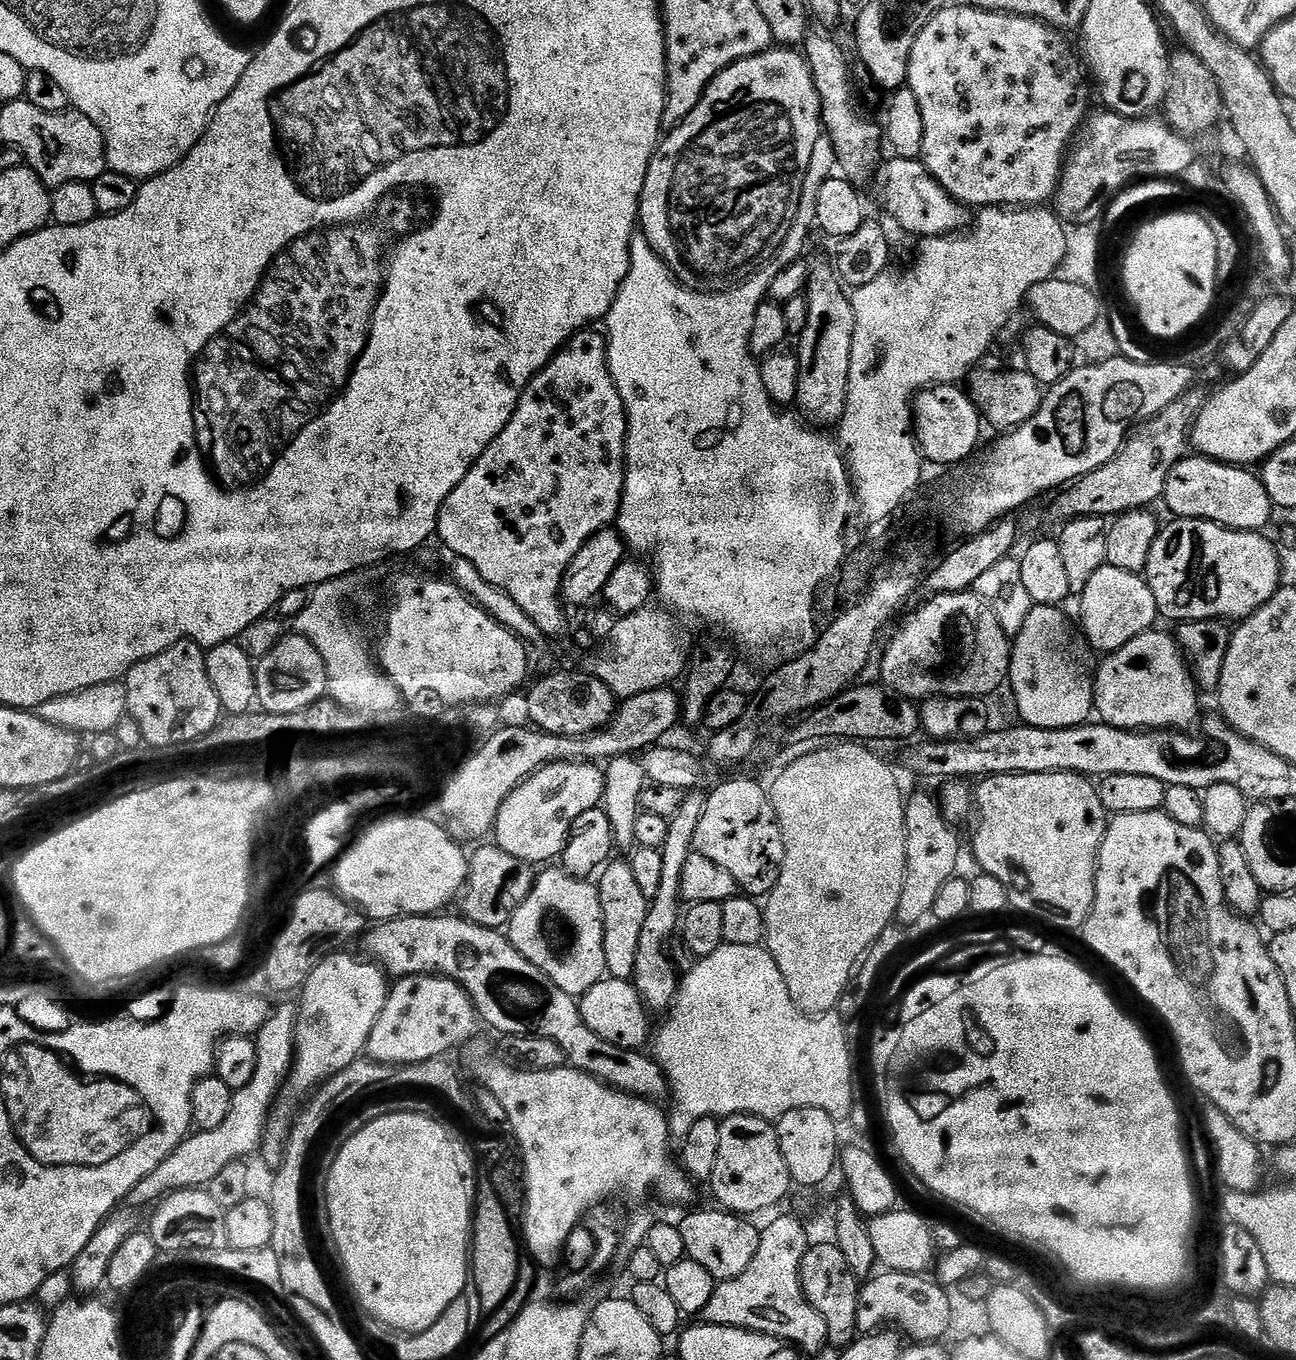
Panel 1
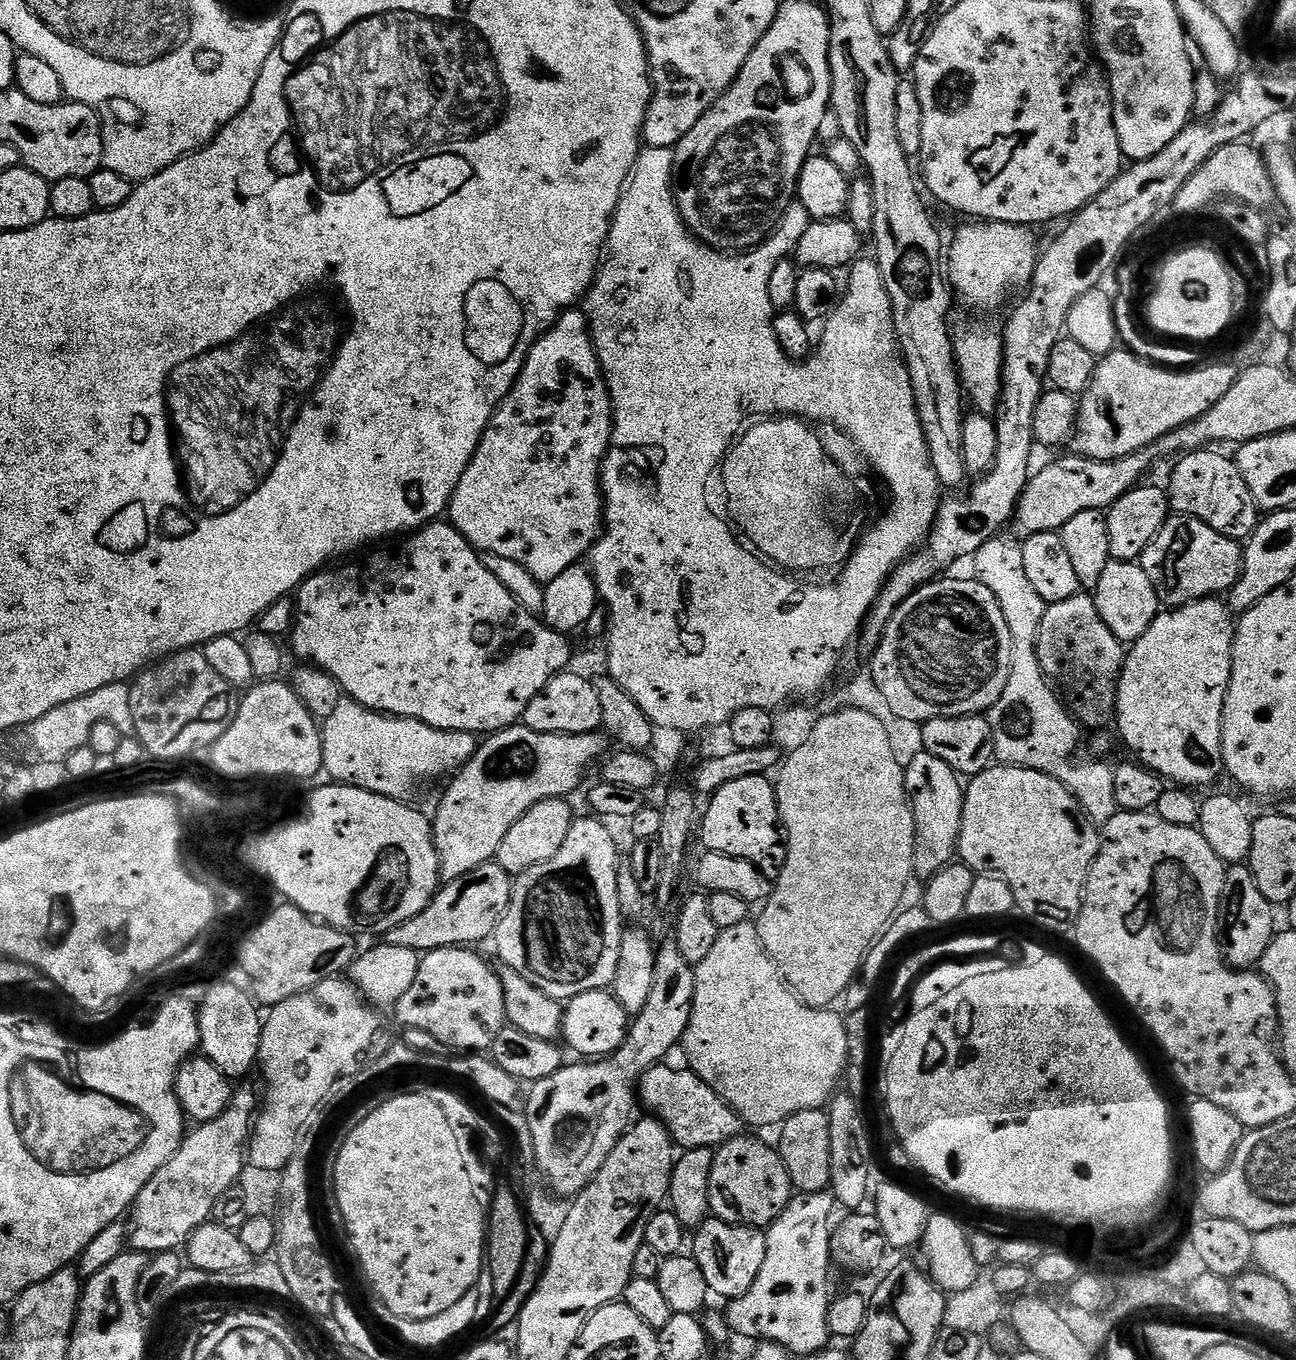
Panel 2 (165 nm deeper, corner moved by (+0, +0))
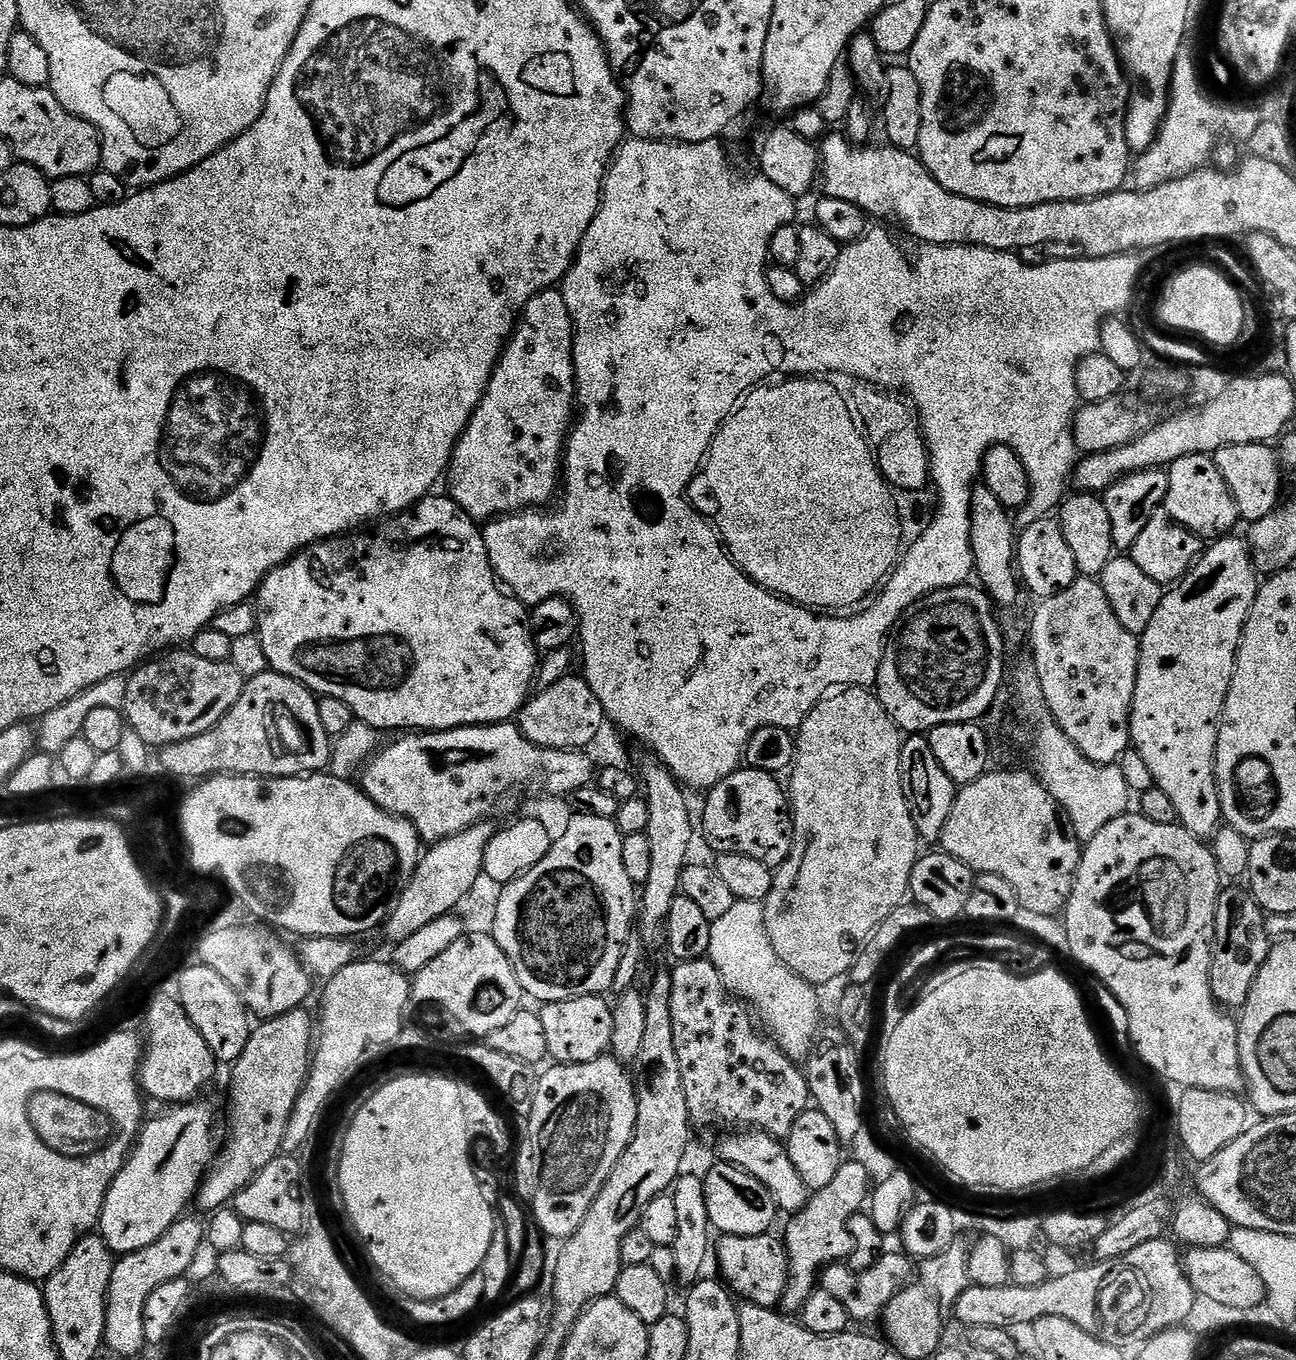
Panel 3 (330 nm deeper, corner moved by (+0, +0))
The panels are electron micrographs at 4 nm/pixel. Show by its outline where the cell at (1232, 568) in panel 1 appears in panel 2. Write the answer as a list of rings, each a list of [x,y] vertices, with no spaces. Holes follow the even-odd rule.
[[[1172,514],[1154,542],[1146,546],[1138,563],[1142,570],[1146,570],[1146,578],[1154,582],[1161,605],[1171,610],[1181,608],[1191,600],[1227,593],[1240,576],[1241,559],[1241,541],[1226,538],[1218,534],[1218,530],[1210,530],[1206,522],[1193,516]]]

